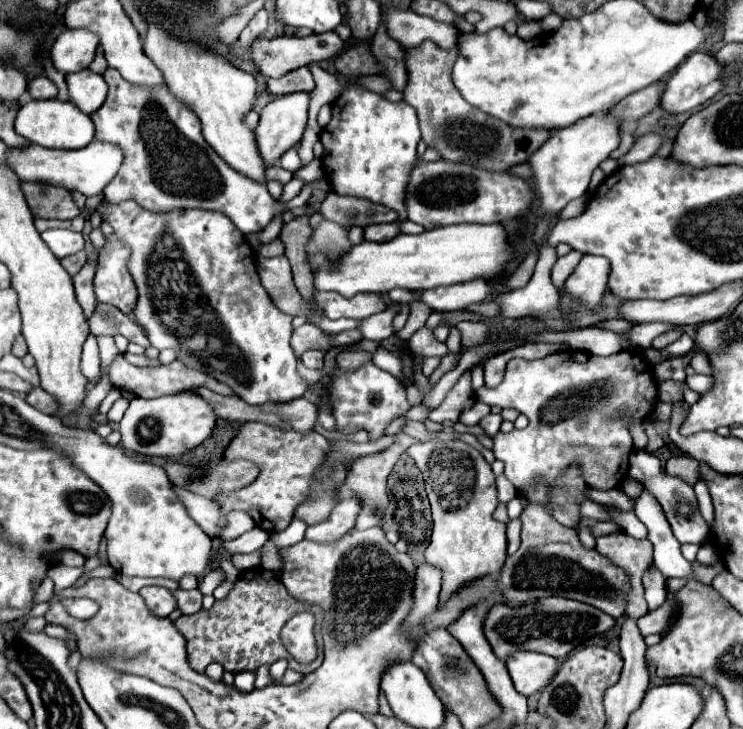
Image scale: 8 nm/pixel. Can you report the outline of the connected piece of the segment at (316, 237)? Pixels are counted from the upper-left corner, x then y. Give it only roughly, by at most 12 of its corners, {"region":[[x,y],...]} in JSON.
{"region":[[324,219],[306,251],[336,259],[352,247],[346,227]]}

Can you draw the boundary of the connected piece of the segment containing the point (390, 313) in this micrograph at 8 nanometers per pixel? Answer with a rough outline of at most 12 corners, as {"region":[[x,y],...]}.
{"region":[[399,304],[361,320],[363,338],[381,343],[394,335]]}

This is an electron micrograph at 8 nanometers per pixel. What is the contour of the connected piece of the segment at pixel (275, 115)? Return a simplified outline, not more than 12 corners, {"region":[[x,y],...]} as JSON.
{"region":[[308,93],[278,97],[254,129],[266,167],[300,141]]}

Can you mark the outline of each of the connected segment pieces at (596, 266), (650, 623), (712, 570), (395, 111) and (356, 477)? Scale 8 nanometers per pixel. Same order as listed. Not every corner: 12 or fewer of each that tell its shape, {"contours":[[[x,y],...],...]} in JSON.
{"contours":[[[584,255],[564,289],[592,311],[602,301],[610,267]],[[668,599],[656,611],[638,619],[638,629],[646,637],[664,633],[674,609]],[[694,563],[696,579],[710,585],[724,565],[718,563],[714,567],[706,567]],[[352,85],[332,105],[332,191],[404,221],[416,109]],[[406,433],[390,449],[350,465],[346,485],[378,513],[388,505],[386,479],[412,443]]]}

